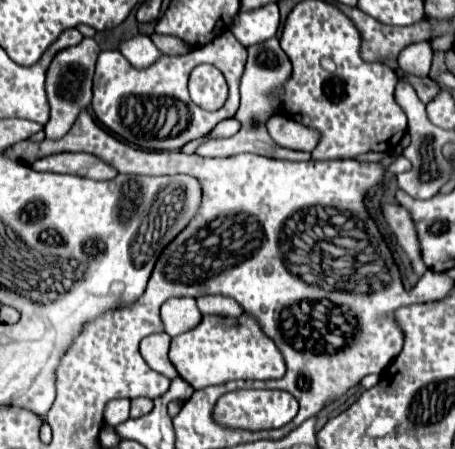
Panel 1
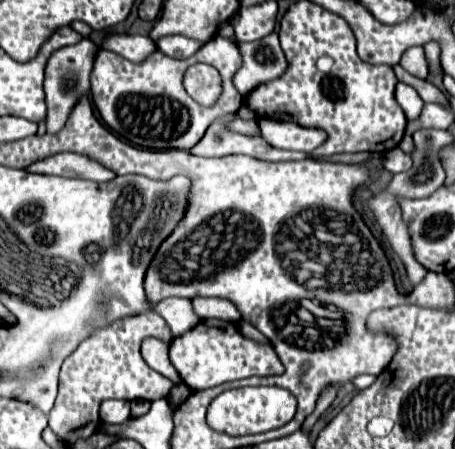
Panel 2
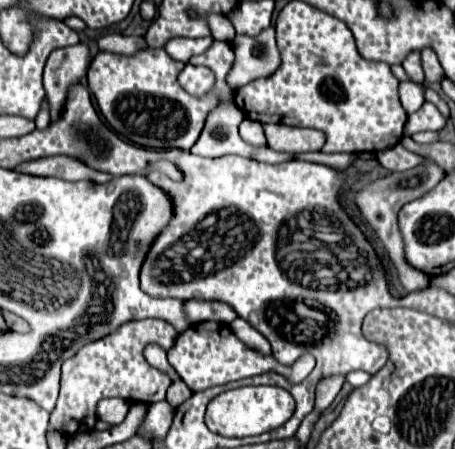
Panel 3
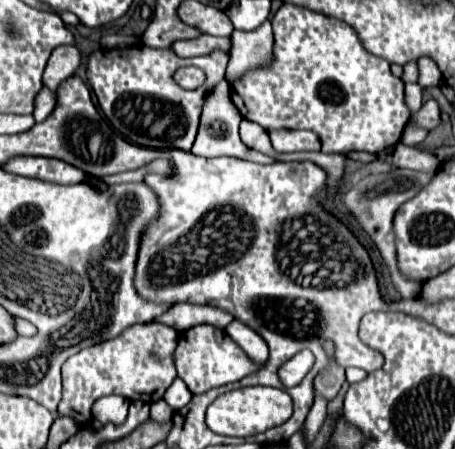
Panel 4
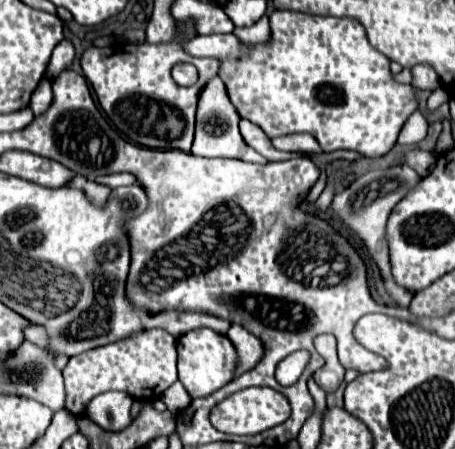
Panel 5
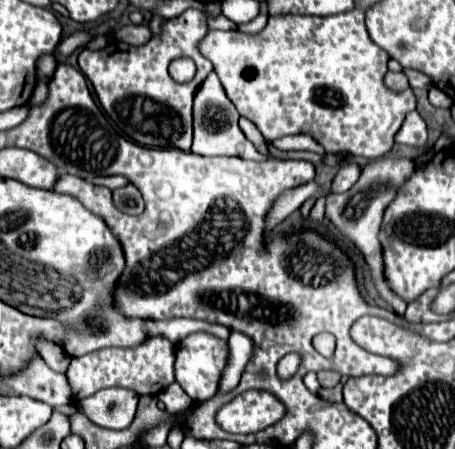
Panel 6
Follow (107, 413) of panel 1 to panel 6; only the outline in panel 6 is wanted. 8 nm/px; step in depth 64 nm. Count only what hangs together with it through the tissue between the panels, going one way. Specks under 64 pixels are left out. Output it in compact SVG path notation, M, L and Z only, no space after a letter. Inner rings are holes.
M106 388L96 392L78 404L78 410L84 412L94 424L110 430L128 428L134 420L138 406L138 396L126 388Z

